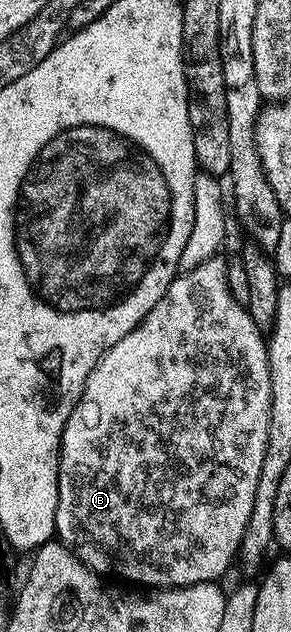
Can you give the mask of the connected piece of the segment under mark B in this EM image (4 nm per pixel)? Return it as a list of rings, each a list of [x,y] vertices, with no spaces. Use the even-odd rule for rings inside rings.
[[[213,260],[205,261],[200,267],[196,267],[191,273],[179,272],[174,278],[173,283],[168,287],[166,294],[148,311],[148,315],[120,343],[111,346],[96,363],[96,367],[88,375],[86,386],[82,392],[82,398],[74,405],[72,415],[68,415],[68,423],[62,432],[62,447],[58,459],[58,506],[56,507],[56,519],[54,527],[56,530],[57,540],[63,545],[69,547],[74,556],[79,557],[89,569],[94,570],[99,575],[106,573],[115,573],[118,577],[123,577],[126,581],[135,581],[138,585],[154,585],[150,587],[185,587],[188,585],[204,585],[207,583],[217,582],[218,577],[222,577],[230,569],[230,564],[235,564],[238,550],[242,548],[244,531],[248,527],[248,519],[252,515],[252,503],[256,499],[256,479],[260,479],[260,467],[264,467],[266,458],[266,449],[270,446],[270,402],[272,400],[272,387],[270,386],[270,354],[268,352],[268,341],[264,336],[263,330],[256,327],[256,323],[250,317],[245,305],[239,303],[230,293],[230,288],[226,282],[225,268],[214,266]]]

